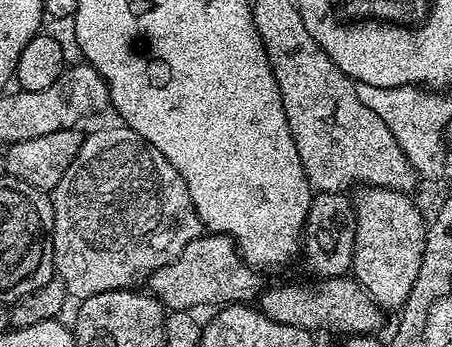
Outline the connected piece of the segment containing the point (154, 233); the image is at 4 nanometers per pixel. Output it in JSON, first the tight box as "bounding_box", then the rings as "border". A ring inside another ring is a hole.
{"bounding_box":[51,125,205,301],"border":[[[126,125],[107,127],[104,131],[95,131],[92,135],[88,134],[84,138],[83,148],[77,153],[73,165],[69,165],[65,177],[61,177],[61,181],[55,187],[53,202],[55,204],[55,228],[51,234],[51,240],[55,250],[55,270],[58,278],[62,279],[67,286],[68,296],[75,298],[76,295],[76,300],[79,301],[93,297],[97,293],[134,288],[142,279],[144,282],[153,272],[161,269],[161,265],[169,265],[169,261],[181,257],[181,249],[185,249],[185,245],[189,245],[189,241],[193,241],[205,231],[203,222],[200,221],[197,209],[193,205],[193,197],[189,197],[189,189],[186,181],[181,177],[181,173],[177,173],[177,169],[173,169],[173,165],[169,165],[165,153],[161,153],[161,149],[149,145],[149,141],[145,141],[145,137],[141,137],[133,128]]]}

